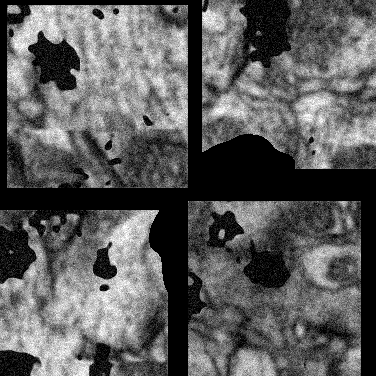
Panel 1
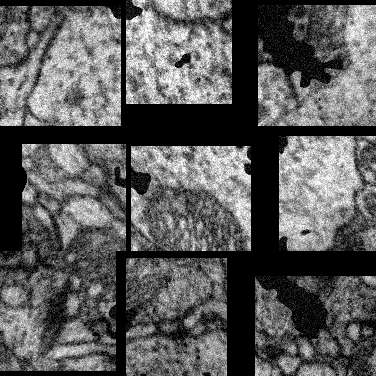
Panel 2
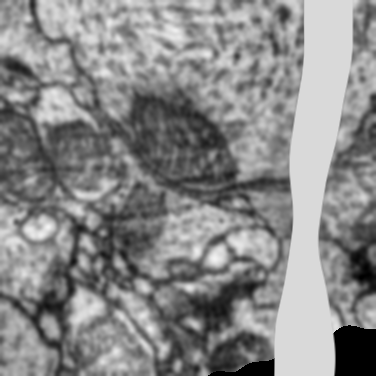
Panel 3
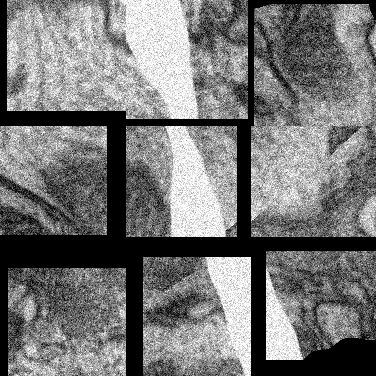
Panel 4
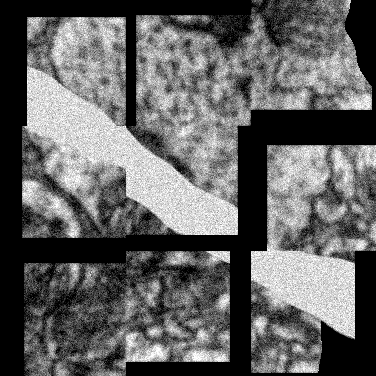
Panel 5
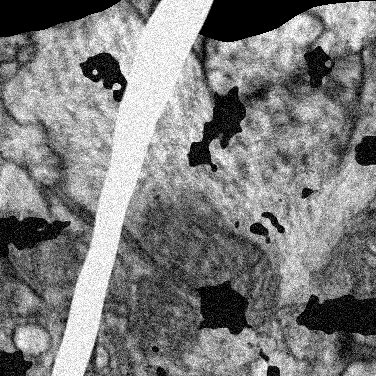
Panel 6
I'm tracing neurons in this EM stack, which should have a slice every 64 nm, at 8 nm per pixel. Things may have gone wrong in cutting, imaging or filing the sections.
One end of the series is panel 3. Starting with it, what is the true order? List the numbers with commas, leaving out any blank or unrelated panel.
3, 6, 1, 2, 4, 5

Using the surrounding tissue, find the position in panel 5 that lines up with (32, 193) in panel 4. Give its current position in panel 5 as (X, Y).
(71, 194)

